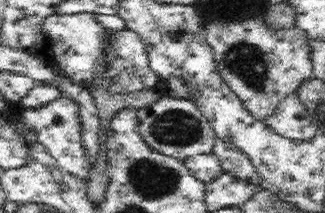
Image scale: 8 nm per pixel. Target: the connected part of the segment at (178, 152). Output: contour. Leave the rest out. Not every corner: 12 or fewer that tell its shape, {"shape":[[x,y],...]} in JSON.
{"shape":[[167,95],[136,112],[144,140],[185,160],[219,139],[188,99]]}

